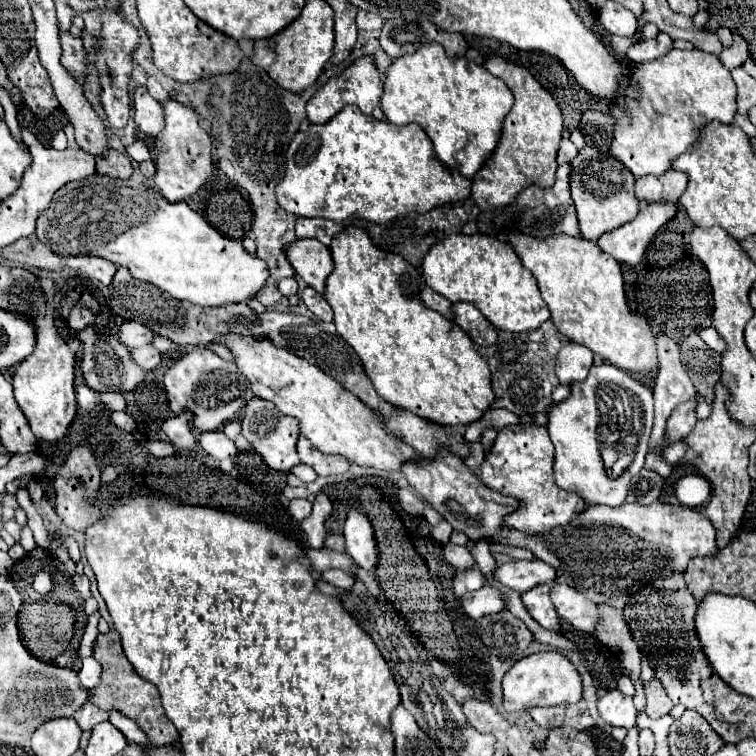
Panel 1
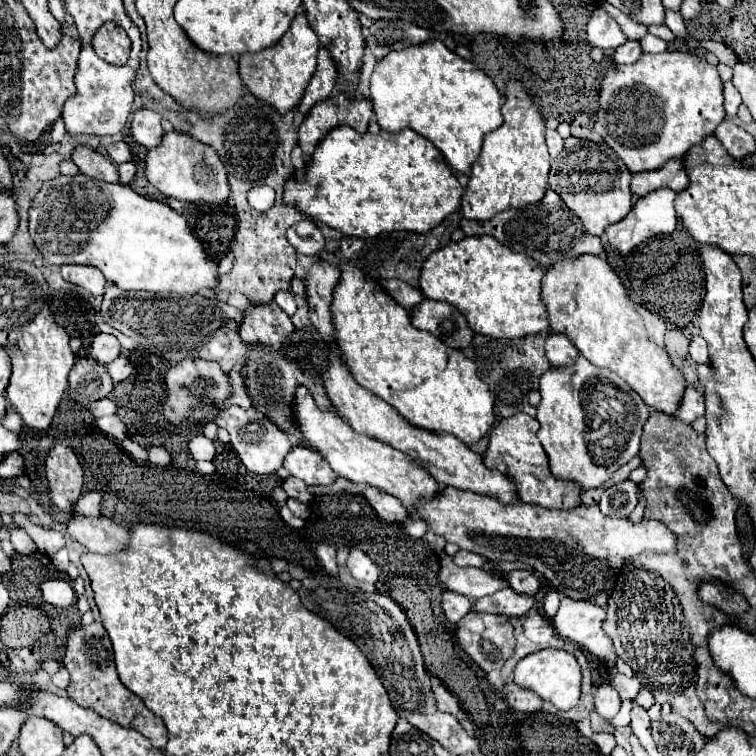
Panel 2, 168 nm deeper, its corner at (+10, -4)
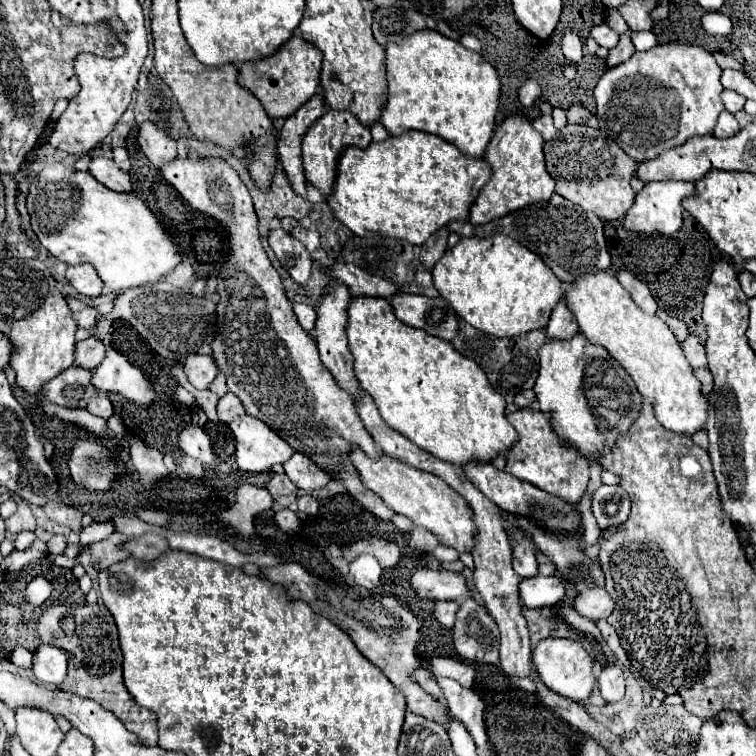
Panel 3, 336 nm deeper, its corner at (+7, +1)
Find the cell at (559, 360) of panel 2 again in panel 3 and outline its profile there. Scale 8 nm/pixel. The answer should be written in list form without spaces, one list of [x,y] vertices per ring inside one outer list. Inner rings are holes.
[[[562,297],[562,299],[558,301],[558,305],[554,307],[546,331],[548,331],[548,337],[552,337],[552,339],[568,339],[568,337],[576,335],[578,323],[576,323],[572,311],[568,309],[564,297]]]

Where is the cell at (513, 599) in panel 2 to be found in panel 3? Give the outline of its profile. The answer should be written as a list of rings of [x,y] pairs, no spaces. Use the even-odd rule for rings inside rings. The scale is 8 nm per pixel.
[[[536,575],[520,583],[522,605],[532,607],[532,609],[554,607],[564,599],[564,595],[566,595],[564,583],[556,575],[550,575],[550,577]]]

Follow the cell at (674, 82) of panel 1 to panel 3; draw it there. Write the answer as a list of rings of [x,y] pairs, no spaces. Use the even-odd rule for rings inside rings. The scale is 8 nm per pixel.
[[[668,43],[656,45],[648,51],[636,51],[628,61],[610,67],[594,87],[596,117],[600,129],[604,129],[608,137],[614,139],[624,149],[624,153],[638,163],[654,159],[662,151],[678,147],[694,135],[710,135],[716,125],[716,117],[724,111],[724,105],[720,101],[720,93],[724,91],[720,75],[722,69],[714,61],[714,57],[706,49],[696,45]]]

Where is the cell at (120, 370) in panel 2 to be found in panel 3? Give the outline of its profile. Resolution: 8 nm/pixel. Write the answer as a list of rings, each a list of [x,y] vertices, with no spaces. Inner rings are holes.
[[[108,349],[104,361],[92,371],[92,385],[100,393],[120,393],[128,401],[150,405],[154,399],[150,377],[132,365],[116,349]]]

